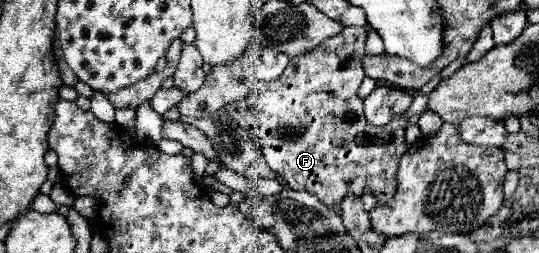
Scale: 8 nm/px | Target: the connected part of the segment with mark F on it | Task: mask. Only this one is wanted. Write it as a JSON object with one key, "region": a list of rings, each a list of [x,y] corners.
{"region":[[[348,27],[340,35],[336,35],[336,39],[324,41],[320,47],[316,47],[316,51],[290,59],[286,71],[276,81],[262,81],[256,76],[256,85],[250,89],[248,97],[222,107],[226,115],[230,115],[232,121],[244,127],[260,145],[266,163],[274,173],[276,171],[276,177],[282,175],[292,189],[314,191],[318,199],[330,209],[340,207],[348,193],[362,197],[366,189],[376,197],[378,203],[388,203],[396,195],[396,173],[400,157],[410,147],[404,135],[408,127],[406,115],[396,115],[388,125],[380,127],[366,121],[364,105],[358,97],[366,39],[366,27]]]}

